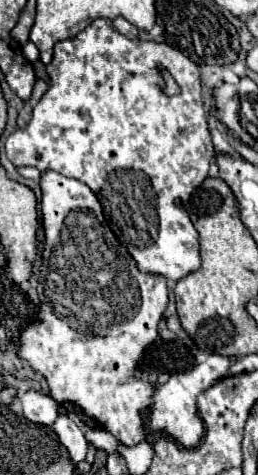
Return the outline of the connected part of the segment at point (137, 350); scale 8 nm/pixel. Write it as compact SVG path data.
M42 171L42 229L44 229L44 251L42 267L38 275L38 297L40 311L38 321L28 323L18 337L16 355L26 359L32 369L46 377L50 395L60 403L74 403L82 407L88 417L94 417L108 433L112 433L118 443L134 447L146 441L152 433L164 433L172 437L178 445L190 449L198 447L204 425L198 417L196 397L212 387L216 381L224 379L228 367L234 359L224 355L208 355L200 367L190 369L190 373L176 373L166 385L156 389L156 383L142 379L140 361L144 351L158 339L158 321L168 305L166 279L160 275L140 273L134 259L118 243L114 233L104 221L102 207L92 193L92 189L78 181L68 179L56 171Z

